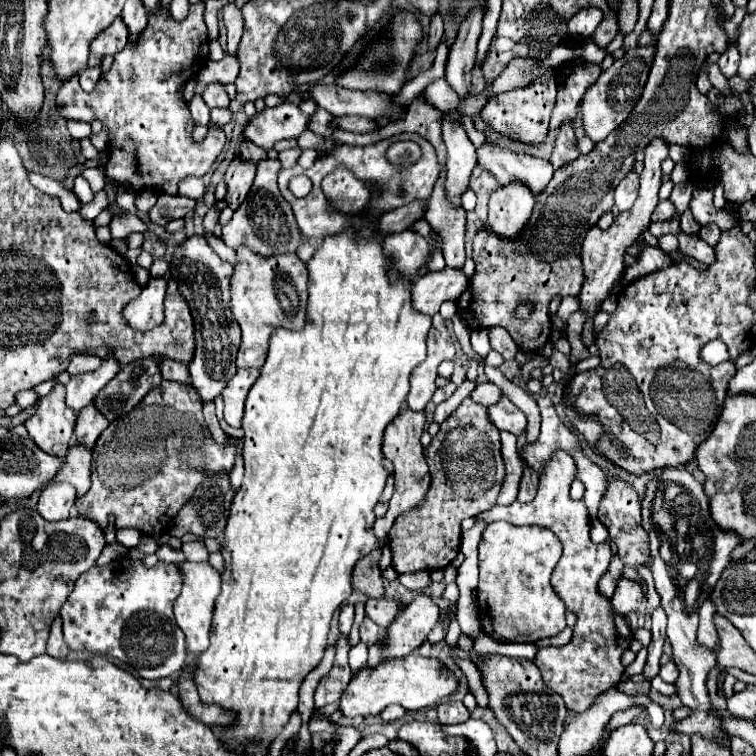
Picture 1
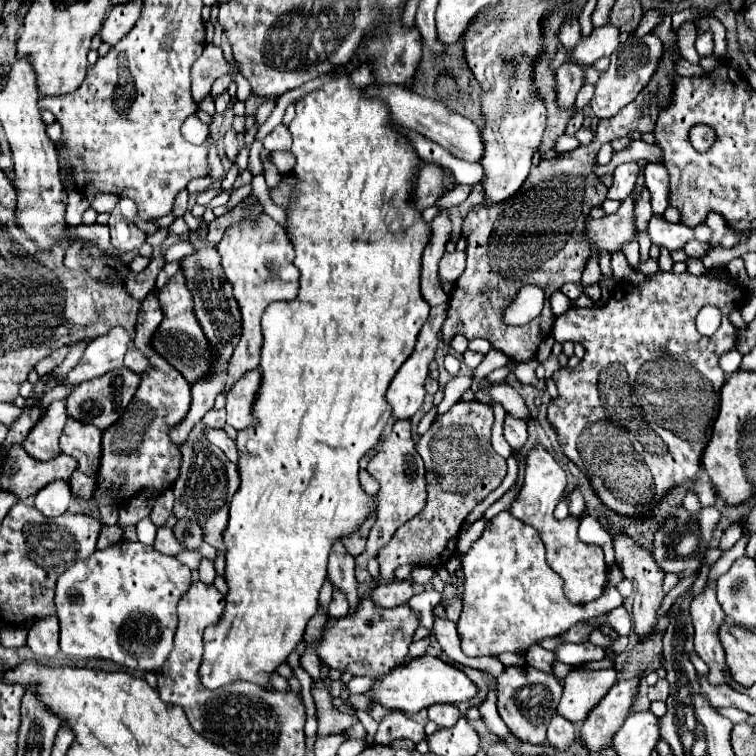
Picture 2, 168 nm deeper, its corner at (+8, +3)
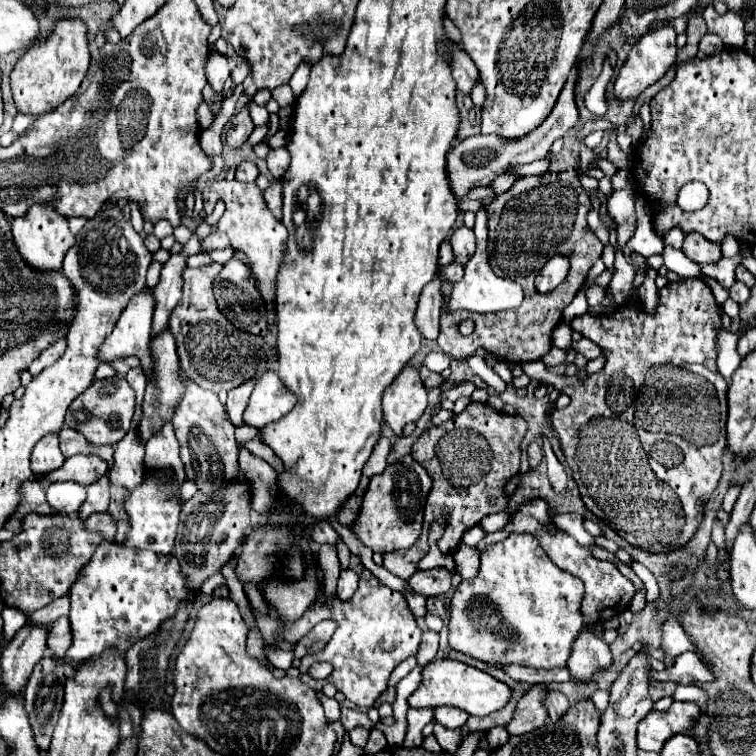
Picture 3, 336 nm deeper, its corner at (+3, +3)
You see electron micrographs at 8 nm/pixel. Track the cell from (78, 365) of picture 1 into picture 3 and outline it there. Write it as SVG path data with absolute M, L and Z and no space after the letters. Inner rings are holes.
M59 338L57 342L53 342L51 346L47 346L47 348L33 360L33 364L29 366L29 372L31 372L33 376L39 374L43 368L47 368L47 366L51 366L53 362L57 362L57 360L63 356L63 350L65 350L65 340Z

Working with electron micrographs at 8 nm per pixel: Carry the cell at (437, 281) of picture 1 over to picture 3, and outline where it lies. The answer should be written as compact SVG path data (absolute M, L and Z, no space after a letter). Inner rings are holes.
M467 226L457 228L453 232L453 236L451 236L451 246L453 246L457 262L467 262L471 258L471 254L475 252L475 234L473 234L473 228L467 228Z

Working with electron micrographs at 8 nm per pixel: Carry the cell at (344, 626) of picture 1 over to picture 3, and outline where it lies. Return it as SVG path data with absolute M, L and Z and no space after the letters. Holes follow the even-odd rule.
M341 570L341 576L339 576L339 582L337 582L337 596L341 600L349 600L355 590L357 590L357 574L353 570Z

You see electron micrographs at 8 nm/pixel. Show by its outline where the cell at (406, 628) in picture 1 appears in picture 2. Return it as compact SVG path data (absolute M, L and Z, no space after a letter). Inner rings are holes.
M364 596L354 616L328 618L324 638L318 644L318 654L330 668L350 672L352 676L380 678L408 660L408 646L418 626L418 614L408 604L386 610L374 606L372 600Z

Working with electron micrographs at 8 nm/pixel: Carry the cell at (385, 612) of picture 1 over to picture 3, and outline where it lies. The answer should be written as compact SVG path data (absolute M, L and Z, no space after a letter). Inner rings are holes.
M447 568L419 570L411 576L409 586L423 596L439 596L451 588L451 572Z

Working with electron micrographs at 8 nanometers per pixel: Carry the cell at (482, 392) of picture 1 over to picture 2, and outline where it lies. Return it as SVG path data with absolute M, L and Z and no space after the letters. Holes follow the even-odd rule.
M506 382L502 384L488 384L488 386L482 386L474 392L474 398L482 404L500 404L508 414L516 416L516 418L522 418L522 420L528 420L532 414L530 410L526 408L522 396Z

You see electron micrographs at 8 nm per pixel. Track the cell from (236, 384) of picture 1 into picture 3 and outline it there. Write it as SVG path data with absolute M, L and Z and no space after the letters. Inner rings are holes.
M269 370L257 378L243 420L249 426L263 428L291 412L295 402L297 398L283 386L277 372Z

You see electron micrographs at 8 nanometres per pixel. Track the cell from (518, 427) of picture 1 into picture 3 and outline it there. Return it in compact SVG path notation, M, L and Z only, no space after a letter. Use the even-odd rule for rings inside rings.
M535 442L529 446L529 450L527 450L527 456L529 456L529 468L531 470L537 470L539 468L539 464L541 464L541 460L543 460L543 450L541 450L541 446L537 446Z

